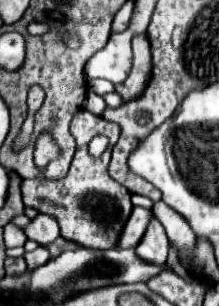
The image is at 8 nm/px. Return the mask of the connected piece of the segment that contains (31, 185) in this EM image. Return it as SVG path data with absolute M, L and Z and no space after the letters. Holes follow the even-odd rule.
M79 110L71 120L71 134L77 142L77 152L73 156L69 174L57 182L45 178L45 176L37 176L37 178L29 178L29 180L21 182L25 206L31 206L37 212L53 216L59 222L61 236L65 240L77 242L79 246L85 246L85 248L95 248L95 250L115 248L119 234L133 208L131 194L107 174L107 166L111 160L111 148L119 140L119 132L121 132L121 128L117 124L97 118L95 114L91 114L87 110ZM97 134L107 136L109 146L99 158L93 158L87 152L87 144Z

